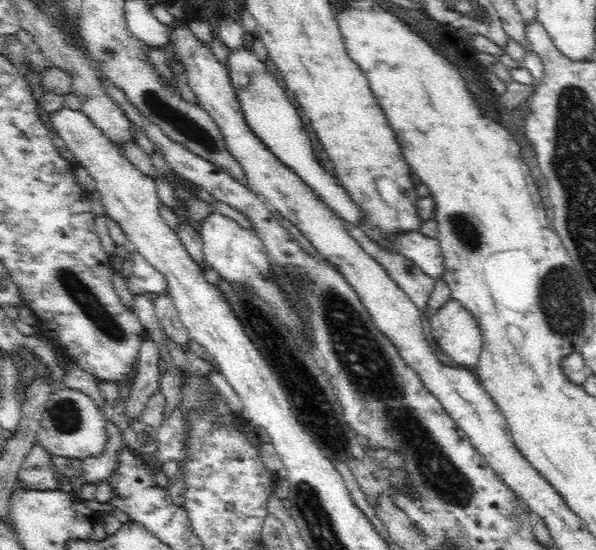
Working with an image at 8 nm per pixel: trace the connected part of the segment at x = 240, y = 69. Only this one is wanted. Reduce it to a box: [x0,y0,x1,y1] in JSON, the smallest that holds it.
[228,49,364,225]

